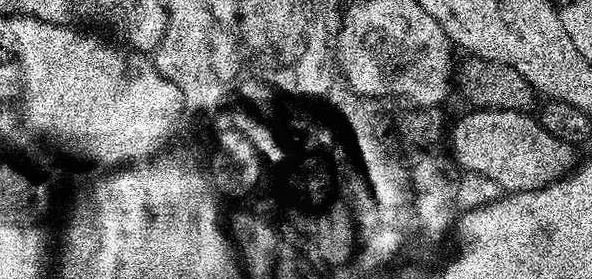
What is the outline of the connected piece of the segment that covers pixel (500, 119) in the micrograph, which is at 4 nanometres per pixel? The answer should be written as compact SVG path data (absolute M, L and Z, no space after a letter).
M476 108L470 112L449 129L449 152L460 170L491 177L507 193L524 193L559 181L575 168L576 150L549 135L530 112Z

